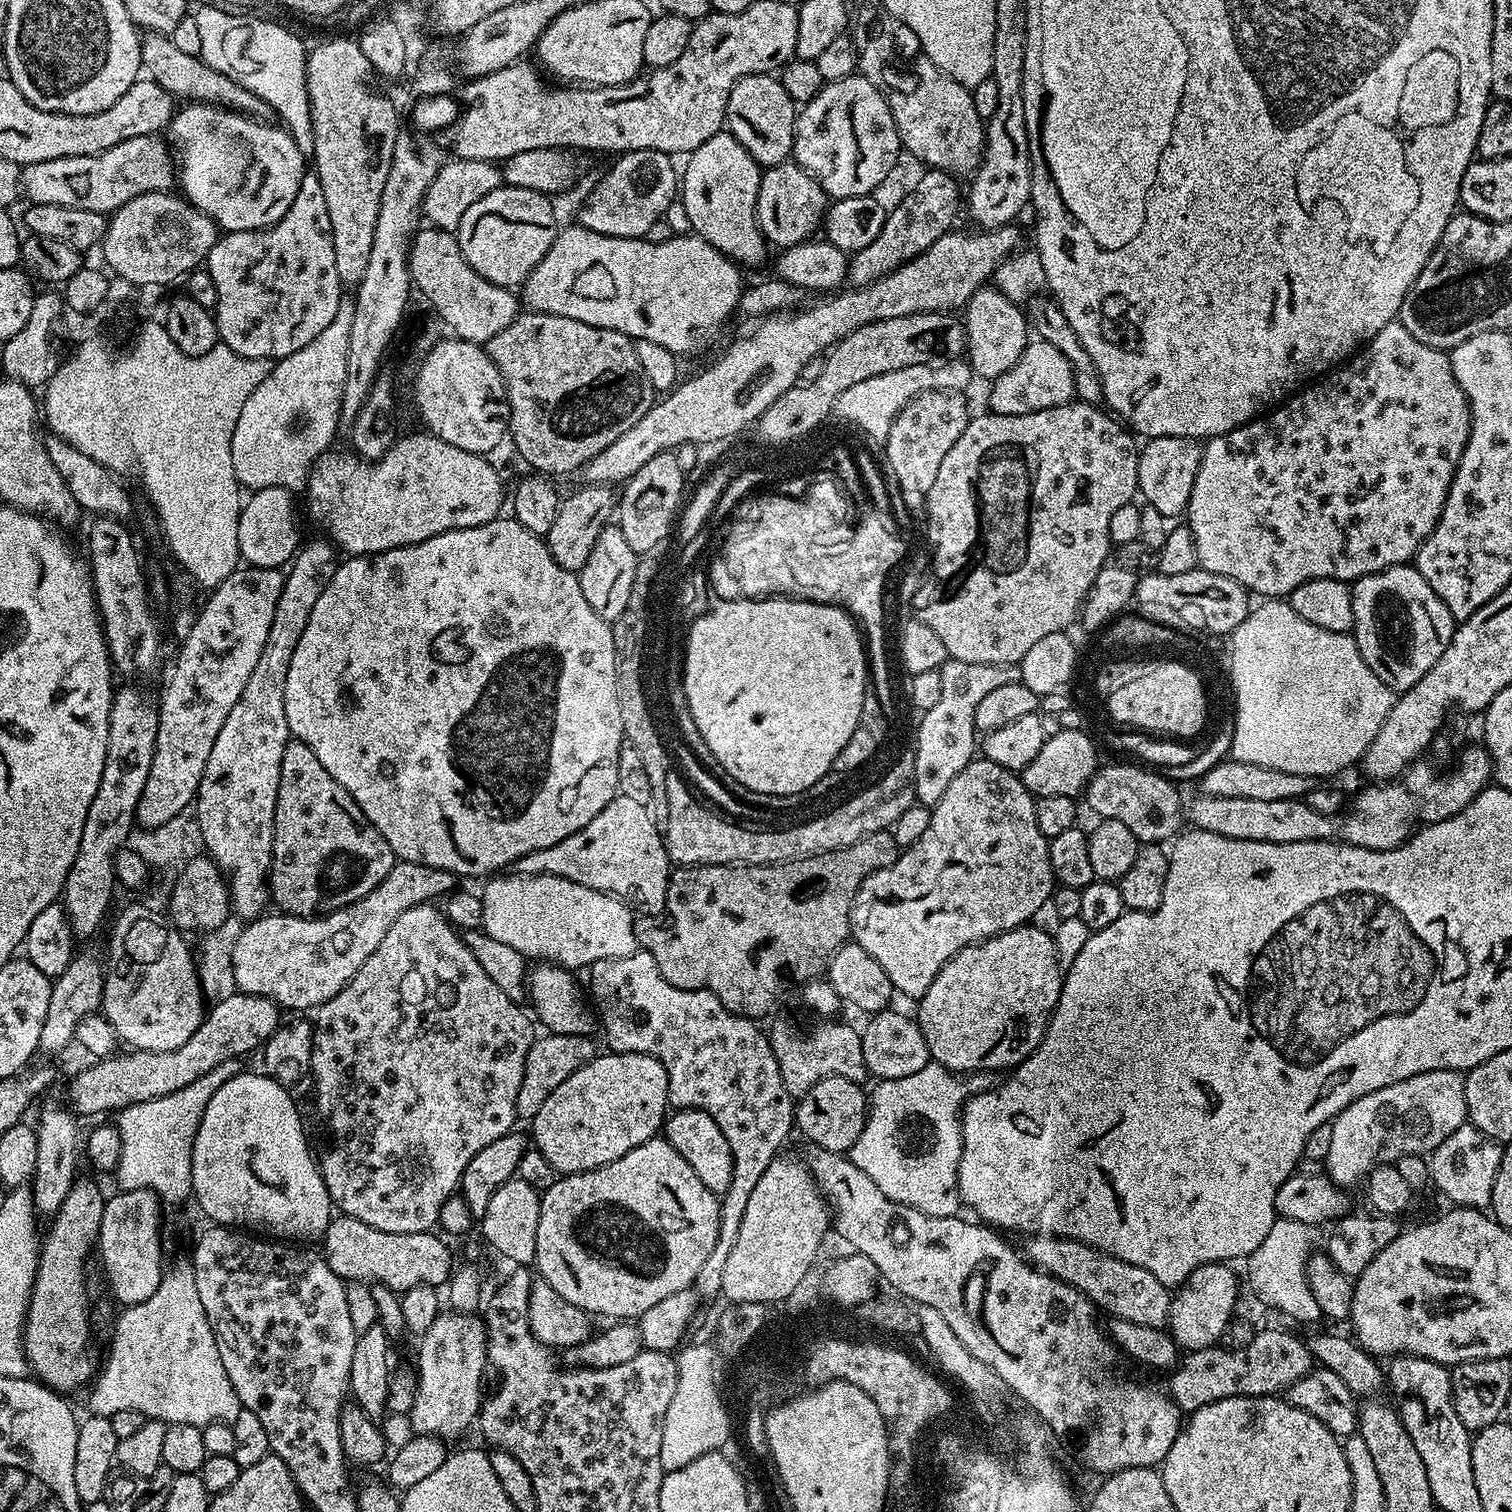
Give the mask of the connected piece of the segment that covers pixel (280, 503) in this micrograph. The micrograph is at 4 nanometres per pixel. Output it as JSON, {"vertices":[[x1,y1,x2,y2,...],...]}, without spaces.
{"vertices":[[264,487,255,489,249,496,251,496,250,500,248,499,243,503,241,507,240,516,239,516,239,524,238,524,238,544,239,544,239,552,241,559,249,566,255,568,279,568,285,567,292,559,293,556,299,551,299,546,302,542,302,535,300,536,298,532,298,524,296,522,296,512,294,510,294,500,292,498,293,493,286,488,282,487]]}

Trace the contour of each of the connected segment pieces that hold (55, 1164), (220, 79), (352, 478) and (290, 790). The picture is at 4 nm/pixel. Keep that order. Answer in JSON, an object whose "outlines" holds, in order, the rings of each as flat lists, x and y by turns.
{"outlines":[[[52,1104,40,1112,40,1124,35,1125,38,1138,38,1162,36,1174,30,1181,32,1189,32,1201,36,1203,37,1213,41,1217,48,1218,55,1214,62,1206,66,1194,70,1194,70,1188,78,1179,76,1173,76,1155,82,1152,82,1132,77,1117,67,1107,59,1108]],[[148,34,140,42,140,63,143,71,156,83,162,86,173,98,184,102,199,102,214,104,234,112,243,112,265,122,273,119,272,108,262,98,258,98,250,90,246,90,238,82,231,80,226,74,214,70,209,64,204,63,199,56,185,54,174,46,171,35]],[[428,432,422,434,410,434,399,437,392,444,390,450,383,455,383,458,375,461,361,460,356,453,345,450,345,452,336,452,337,450,329,450,316,460,311,473,308,476,308,482,304,494,308,498,308,510,313,518,324,528,323,532,335,545,337,549,348,552,350,556,365,556,374,553,385,552,388,549,401,548,406,545,416,545,418,542,425,541,428,538,434,538,443,532,450,530,458,530,459,528,473,528,474,526,482,526,486,522,497,519,501,515,500,503,505,503,506,492,504,496,504,484,500,481,500,476,496,473,496,468,491,464,491,459,485,458,478,452,467,452,466,450,458,450,458,446,450,446,450,442,442,442,442,438,432,435]],[[289,739,282,754,278,802,274,810,270,900,281,913,319,917,361,899,389,874,397,862,386,838,362,814,350,794,314,758,310,746]]]}

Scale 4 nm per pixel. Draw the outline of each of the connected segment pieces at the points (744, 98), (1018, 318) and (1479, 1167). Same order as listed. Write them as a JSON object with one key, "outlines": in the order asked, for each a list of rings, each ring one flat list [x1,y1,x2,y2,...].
{"outlines":[[[754,74,742,78,730,90,730,98,726,106,727,131,754,158,761,169,772,168,776,164,783,164,792,155,792,139,796,129,796,101,786,94,782,82,772,74]],[[995,286,978,289,962,309,966,341,966,361,973,373,985,382,1006,374,1010,366,1020,361,1022,350,1030,339,1030,323,1017,301,1006,298]],[[1466,1122,1450,1138,1446,1138,1427,1157,1431,1183,1457,1208,1487,1209,1492,1202,1492,1191,1502,1162,1503,1147,1482,1134,1471,1122]]]}

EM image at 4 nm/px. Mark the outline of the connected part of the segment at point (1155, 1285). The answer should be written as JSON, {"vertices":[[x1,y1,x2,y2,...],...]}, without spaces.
{"vertices":[[1033,1235,1026,1256,1041,1272,1049,1272,1062,1282,1072,1285,1093,1305,1108,1311,1109,1317,1126,1318,1126,1322,1138,1322,1138,1326,1164,1328,1168,1322,1173,1293,1150,1270,1122,1262,1081,1240,1065,1240,1063,1236]]}

